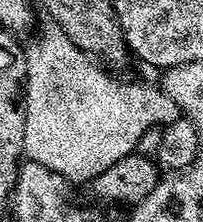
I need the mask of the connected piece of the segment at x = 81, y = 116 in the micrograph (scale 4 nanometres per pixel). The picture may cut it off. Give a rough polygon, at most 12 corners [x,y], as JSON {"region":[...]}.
{"region":[[49,16],[27,54],[26,156],[90,183],[115,157],[75,137],[141,137],[181,117],[119,85]]}

